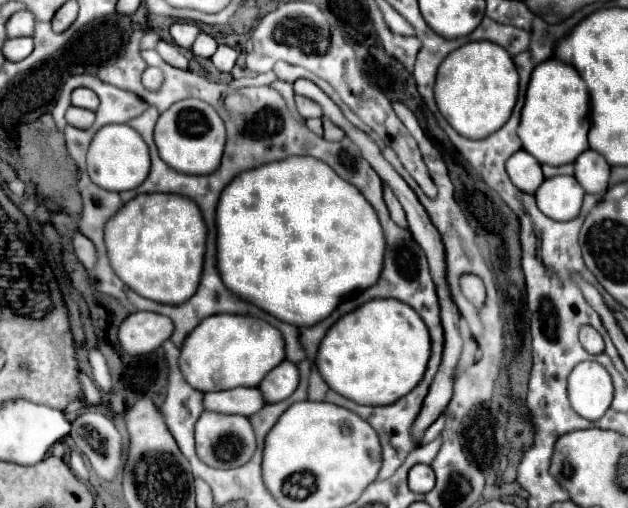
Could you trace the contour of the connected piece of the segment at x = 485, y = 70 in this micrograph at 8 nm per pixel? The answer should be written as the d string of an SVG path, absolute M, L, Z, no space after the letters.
M468 42L448 54L436 76L436 104L450 126L472 140L486 138L500 130L516 104L520 76L512 56L494 42Z

